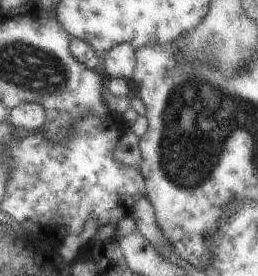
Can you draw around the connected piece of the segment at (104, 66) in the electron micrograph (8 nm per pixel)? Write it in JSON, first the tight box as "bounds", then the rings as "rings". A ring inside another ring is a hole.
{"bounds":[98,42,135,83],"rings":[[[121,42],[105,51],[100,58],[98,72],[104,80],[109,77],[127,79],[131,83],[131,75],[135,69],[135,49],[129,43]]]}

